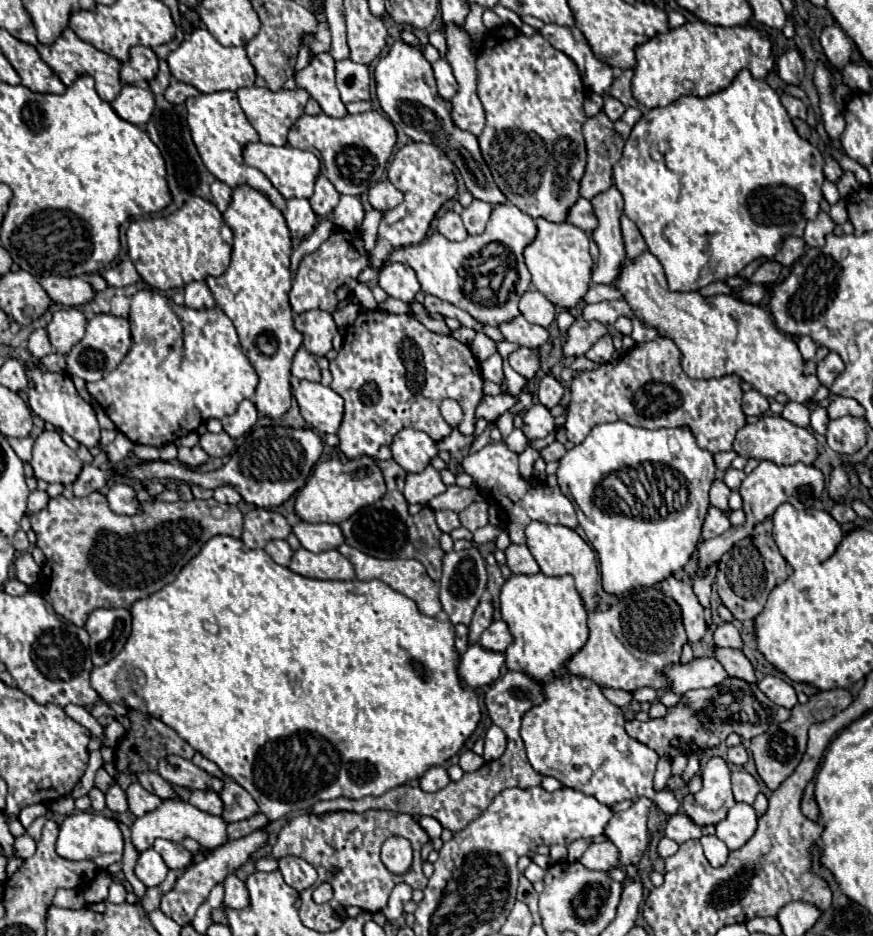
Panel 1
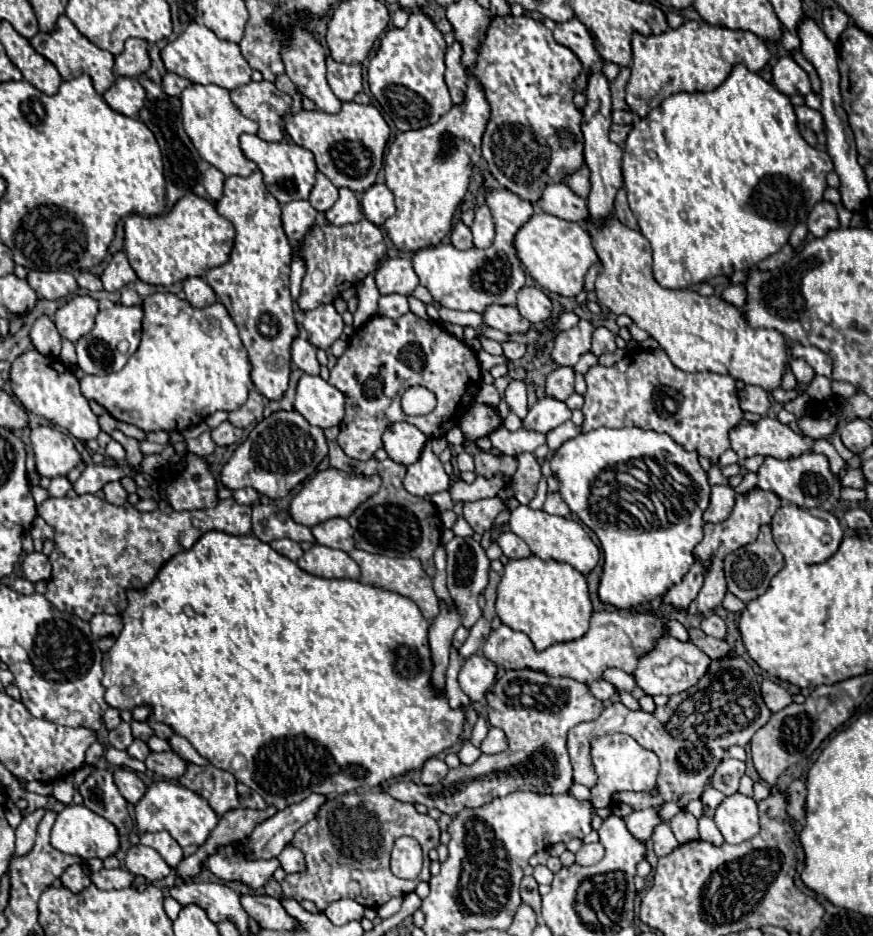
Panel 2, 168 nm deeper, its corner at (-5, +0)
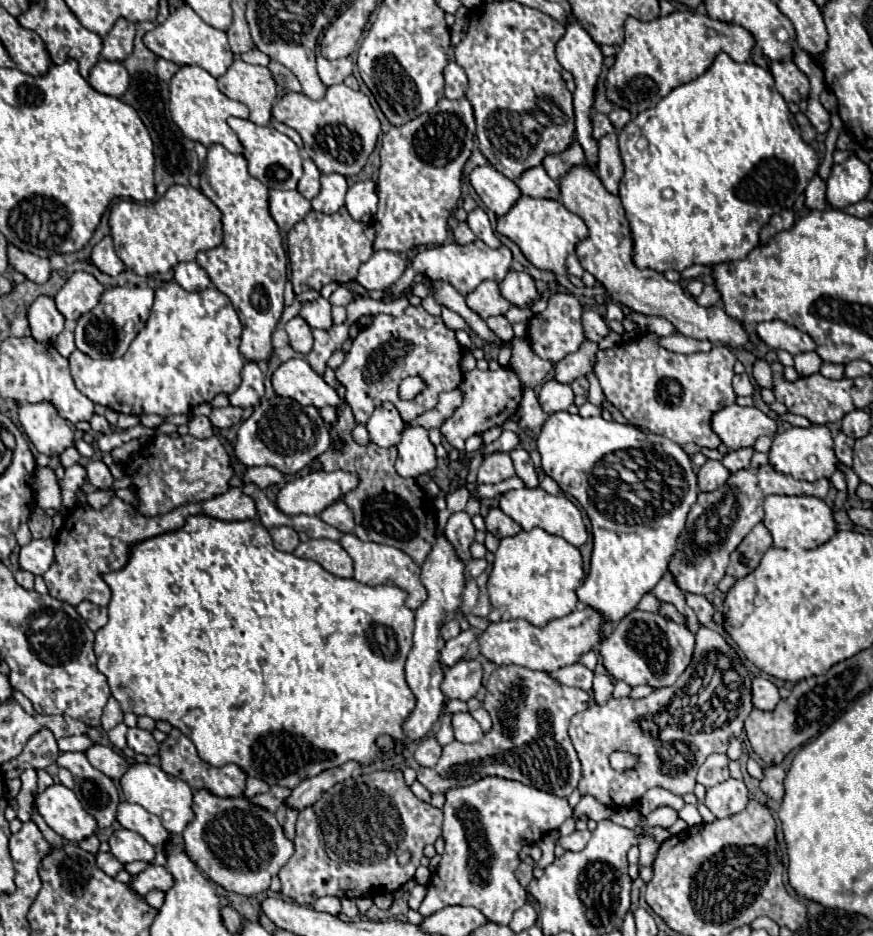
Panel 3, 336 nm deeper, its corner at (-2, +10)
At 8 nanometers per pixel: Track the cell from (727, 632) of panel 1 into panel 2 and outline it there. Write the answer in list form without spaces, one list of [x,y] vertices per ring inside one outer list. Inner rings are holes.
[[[711,614],[711,616],[703,618],[701,620],[701,630],[705,634],[713,636],[713,638],[725,638],[725,634],[727,634],[727,626],[725,626],[725,622],[717,614]]]

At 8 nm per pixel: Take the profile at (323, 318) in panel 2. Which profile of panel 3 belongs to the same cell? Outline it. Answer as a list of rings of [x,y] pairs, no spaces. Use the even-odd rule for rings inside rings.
[[[318,298],[314,302],[308,302],[302,306],[300,316],[308,322],[310,328],[320,328],[320,330],[330,330],[334,326],[332,322],[332,306],[326,298]]]

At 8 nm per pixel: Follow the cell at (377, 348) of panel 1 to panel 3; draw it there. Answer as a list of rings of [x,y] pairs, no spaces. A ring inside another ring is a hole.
[[[408,306],[402,316],[372,316],[372,324],[360,328],[342,366],[338,366],[334,372],[338,382],[346,386],[346,402],[354,412],[356,424],[366,424],[374,408],[382,402],[392,402],[402,420],[412,422],[438,404],[440,392],[460,386],[460,358],[462,348],[454,336],[454,330],[446,328],[442,318],[430,316],[422,306]],[[406,376],[422,376],[426,382],[424,394],[416,396],[412,402],[398,398],[398,384]]]

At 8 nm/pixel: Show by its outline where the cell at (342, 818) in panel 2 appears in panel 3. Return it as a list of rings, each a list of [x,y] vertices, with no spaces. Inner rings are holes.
[[[400,770],[348,778],[324,792],[314,806],[299,812],[294,856],[278,872],[282,894],[298,904],[312,904],[320,896],[392,894],[414,876],[424,844],[436,842],[440,834],[442,812],[418,800],[404,784]],[[402,852],[410,852],[410,862],[404,866],[398,864]]]

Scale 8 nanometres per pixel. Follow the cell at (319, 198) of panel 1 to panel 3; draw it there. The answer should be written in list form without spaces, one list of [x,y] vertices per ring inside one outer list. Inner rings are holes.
[[[310,158],[304,160],[304,176],[298,182],[298,192],[302,196],[306,196],[308,200],[318,196],[318,192],[320,192],[320,170],[316,168],[316,164]]]

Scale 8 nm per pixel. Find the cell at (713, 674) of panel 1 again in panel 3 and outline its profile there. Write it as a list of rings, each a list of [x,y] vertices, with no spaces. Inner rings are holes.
[[[632,610],[628,616],[624,616],[614,632],[606,636],[606,640],[602,640],[600,644],[600,656],[610,676],[624,680],[632,688],[640,684],[650,684],[654,688],[672,686],[688,668],[692,652],[694,634],[688,628],[666,620],[660,614],[640,610]]]

